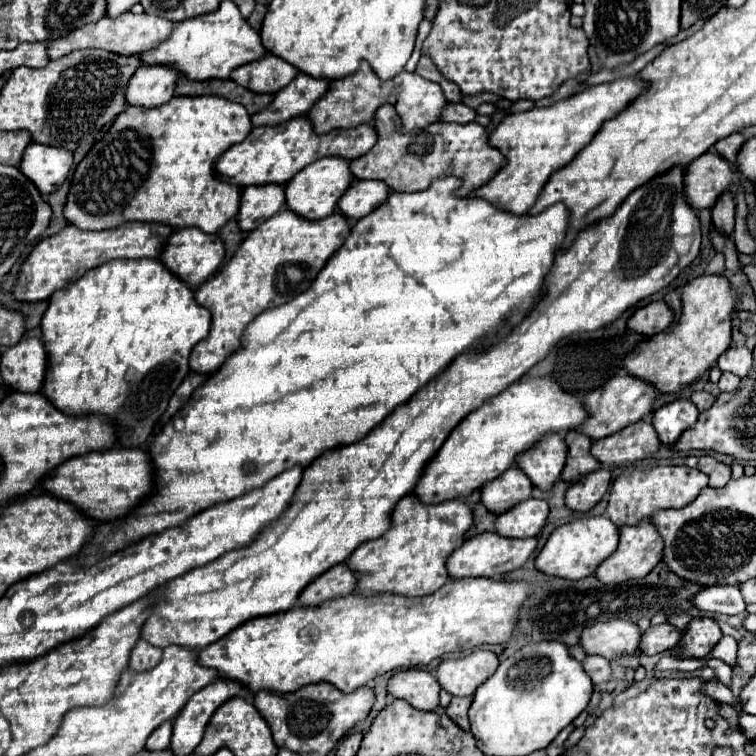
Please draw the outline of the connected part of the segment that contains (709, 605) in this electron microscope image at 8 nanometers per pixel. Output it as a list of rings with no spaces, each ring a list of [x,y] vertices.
[[[711,585],[703,587],[691,603],[701,611],[711,613],[725,613],[725,615],[739,615],[745,611],[745,601],[741,599],[739,587],[733,585]]]

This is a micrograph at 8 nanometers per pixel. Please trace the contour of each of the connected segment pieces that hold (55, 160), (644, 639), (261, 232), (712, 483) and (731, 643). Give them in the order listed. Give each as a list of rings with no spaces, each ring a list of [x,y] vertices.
[[[29,143],[25,149],[19,169],[29,181],[37,185],[43,195],[53,193],[69,175],[73,155],[61,147],[45,147],[41,143]]]
[[[663,623],[659,627],[649,627],[641,635],[639,653],[643,653],[643,655],[657,655],[657,653],[671,651],[679,643],[679,639],[681,639],[681,631],[677,631],[669,623]]]
[[[281,209],[261,227],[251,231],[231,261],[195,291],[195,301],[211,313],[213,321],[209,335],[191,351],[191,371],[205,375],[215,373],[239,347],[245,327],[265,309],[279,307],[303,293],[313,283],[325,261],[343,245],[349,231],[351,225],[339,211],[321,221],[305,221],[291,209]]]
[[[699,457],[697,469],[709,477],[709,487],[725,487],[731,479],[731,467],[713,459],[713,457]]]
[[[725,635],[719,645],[715,647],[715,651],[711,651],[711,655],[707,655],[704,659],[718,658],[723,659],[727,665],[731,665],[733,669],[737,669],[737,641],[729,635]]]

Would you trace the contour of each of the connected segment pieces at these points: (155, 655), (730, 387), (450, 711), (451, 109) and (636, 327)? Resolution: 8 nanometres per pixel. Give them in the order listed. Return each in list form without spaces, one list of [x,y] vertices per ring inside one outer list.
[[[141,639],[141,641],[135,645],[133,653],[131,653],[129,669],[135,671],[135,673],[139,673],[139,671],[149,671],[149,669],[153,669],[153,667],[161,661],[161,657],[163,657],[163,651],[161,651],[161,649],[153,647],[151,643],[147,643],[147,641]]]
[[[723,373],[721,375],[721,379],[719,379],[719,383],[717,383],[717,387],[719,387],[719,391],[735,391],[737,389],[737,385],[739,385],[739,377],[737,375],[733,375],[733,373]]]
[[[453,697],[451,703],[447,705],[445,713],[463,729],[469,731],[469,721],[467,721],[467,709],[471,705],[471,697]]]
[[[447,103],[447,107],[441,111],[441,121],[447,121],[447,123],[471,123],[473,119],[477,117],[477,113],[463,105],[463,103]]]
[[[655,301],[655,303],[649,303],[647,307],[637,309],[629,317],[627,327],[631,331],[635,331],[635,333],[641,333],[641,335],[651,337],[651,335],[657,335],[663,329],[667,329],[671,321],[673,321],[671,309],[663,301]]]

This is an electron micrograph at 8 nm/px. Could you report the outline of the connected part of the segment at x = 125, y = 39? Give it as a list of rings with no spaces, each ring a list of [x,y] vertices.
[[[127,11],[127,13],[123,13],[115,19],[103,17],[97,23],[83,25],[83,27],[71,31],[67,37],[49,41],[47,43],[47,53],[49,53],[49,59],[57,59],[57,57],[63,57],[71,51],[93,47],[93,49],[105,49],[105,51],[117,53],[117,55],[141,55],[149,47],[155,47],[157,43],[161,43],[161,39],[169,37],[171,29],[173,29],[173,23],[169,23],[167,19],[161,19],[161,17],[155,17],[155,15],[145,15],[145,13],[133,15],[133,13]]]

